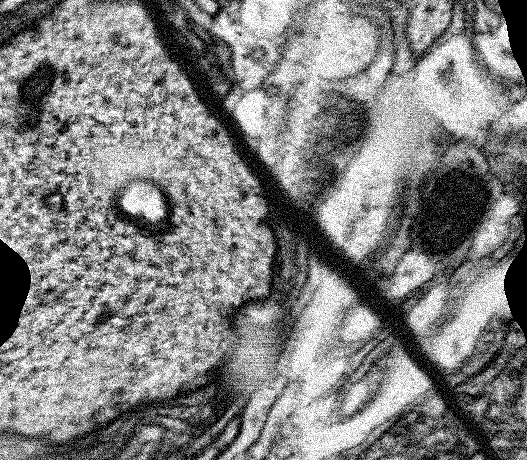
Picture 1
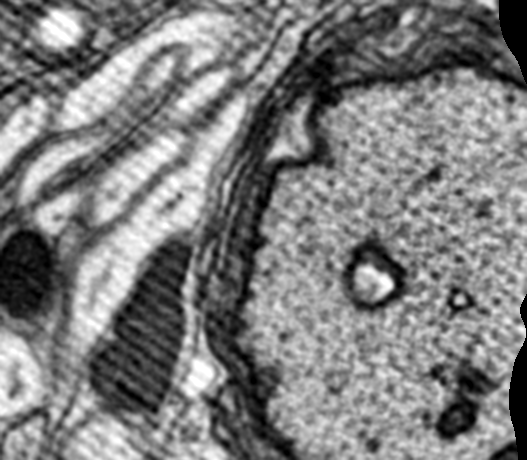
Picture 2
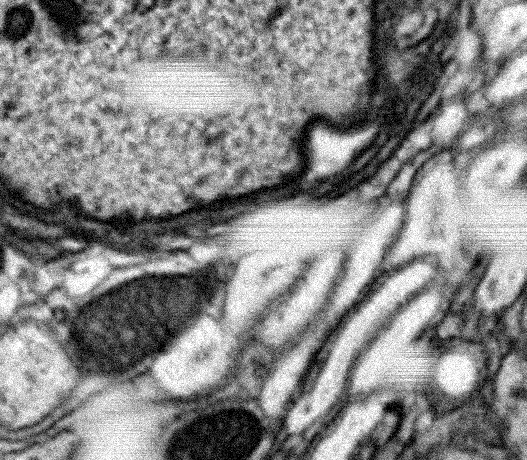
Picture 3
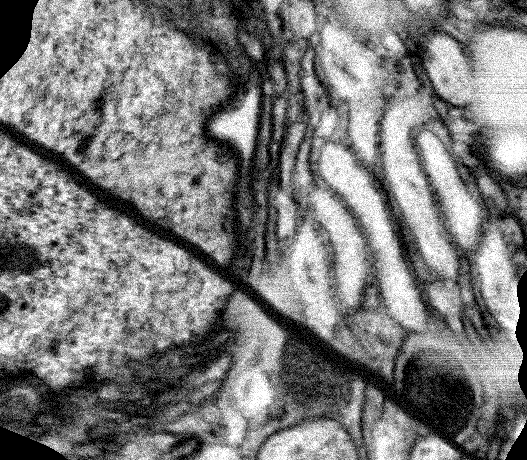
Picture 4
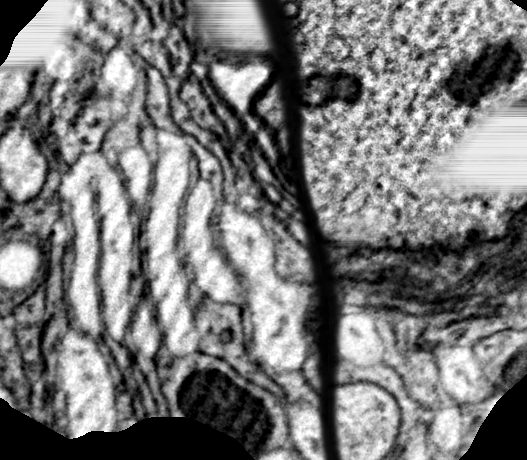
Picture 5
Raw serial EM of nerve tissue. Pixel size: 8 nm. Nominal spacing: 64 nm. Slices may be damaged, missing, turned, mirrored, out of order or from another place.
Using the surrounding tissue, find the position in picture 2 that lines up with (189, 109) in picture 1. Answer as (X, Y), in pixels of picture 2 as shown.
(304, 362)

